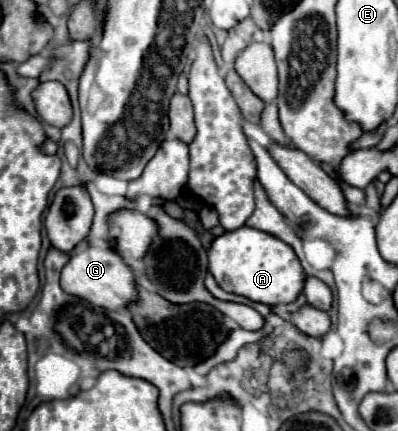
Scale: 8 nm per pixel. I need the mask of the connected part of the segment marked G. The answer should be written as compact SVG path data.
M87 245L83 251L75 253L61 269L61 289L69 295L89 301L91 305L105 309L125 307L129 301L137 299L133 273L117 255L117 251L111 249L109 245Z

